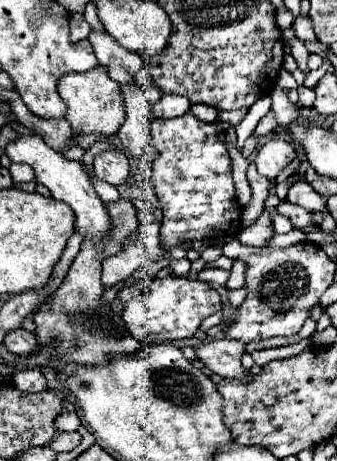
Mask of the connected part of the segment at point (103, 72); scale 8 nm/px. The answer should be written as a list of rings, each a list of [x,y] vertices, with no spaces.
[[[97,65],[91,71],[85,73],[67,73],[59,81],[59,95],[67,103],[67,115],[65,119],[73,127],[77,135],[87,133],[103,133],[103,135],[115,135],[121,127],[125,115],[123,115],[123,97],[121,97],[121,85],[113,81],[107,75],[107,69],[103,65]]]

